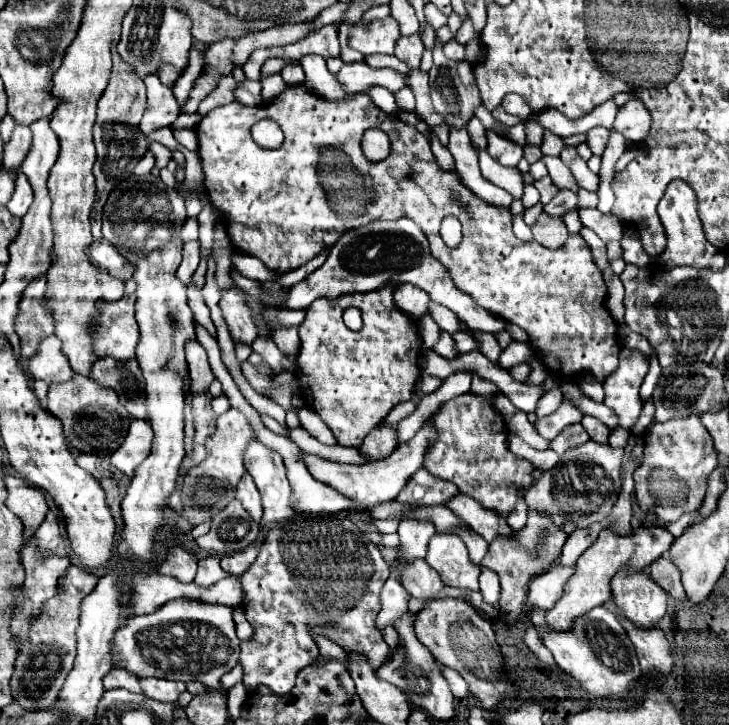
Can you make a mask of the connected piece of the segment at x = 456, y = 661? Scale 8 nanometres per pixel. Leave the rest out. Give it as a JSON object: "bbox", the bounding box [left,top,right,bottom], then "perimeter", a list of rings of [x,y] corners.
{"bbox":[413,597,499,681],"perimeter":[[[451,597],[429,601],[417,613],[413,629],[419,643],[423,643],[439,663],[459,671],[463,677],[467,677],[467,681],[489,679],[489,675],[495,673],[495,665],[489,665],[495,663],[491,659],[495,659],[495,647],[499,647],[495,641],[495,633],[489,619],[479,615],[467,601]]]}

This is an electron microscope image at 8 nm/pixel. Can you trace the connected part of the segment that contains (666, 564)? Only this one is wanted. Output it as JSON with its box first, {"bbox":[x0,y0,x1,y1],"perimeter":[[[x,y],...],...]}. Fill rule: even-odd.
{"bbox":[649,557,685,599],"perimeter":[[[663,557],[663,559],[657,559],[655,563],[651,563],[649,567],[649,573],[651,573],[651,579],[655,583],[659,583],[659,587],[663,587],[671,597],[675,599],[685,599],[685,591],[683,591],[683,585],[681,585],[681,571],[677,569],[677,565]]]}

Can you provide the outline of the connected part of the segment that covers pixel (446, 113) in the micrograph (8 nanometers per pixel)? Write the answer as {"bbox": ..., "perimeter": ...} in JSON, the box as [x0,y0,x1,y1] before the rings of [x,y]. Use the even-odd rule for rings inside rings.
{"bbox":[429,43,481,129],"perimeter":[[[437,43],[433,49],[433,67],[429,71],[429,79],[431,79],[431,99],[433,99],[433,107],[435,111],[445,119],[447,127],[453,129],[461,129],[467,127],[467,123],[473,119],[475,109],[481,105],[481,97],[479,97],[479,87],[473,85],[475,77],[473,77],[473,67],[465,61],[451,61],[443,55],[443,45]]]}

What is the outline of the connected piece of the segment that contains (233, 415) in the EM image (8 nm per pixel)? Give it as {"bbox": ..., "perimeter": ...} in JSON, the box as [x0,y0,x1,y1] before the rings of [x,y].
{"bbox":[181,407,255,527],"perimeter":[[[231,407],[227,413],[217,417],[215,433],[211,437],[207,437],[207,443],[205,443],[205,449],[207,449],[205,461],[199,467],[189,469],[185,475],[185,481],[183,481],[183,491],[181,491],[183,517],[193,527],[209,521],[213,517],[213,513],[219,511],[219,507],[227,507],[227,503],[235,497],[235,487],[245,473],[243,451],[249,445],[249,441],[253,441],[253,439],[255,439],[253,429],[249,427],[245,415],[239,413],[237,409]]]}

